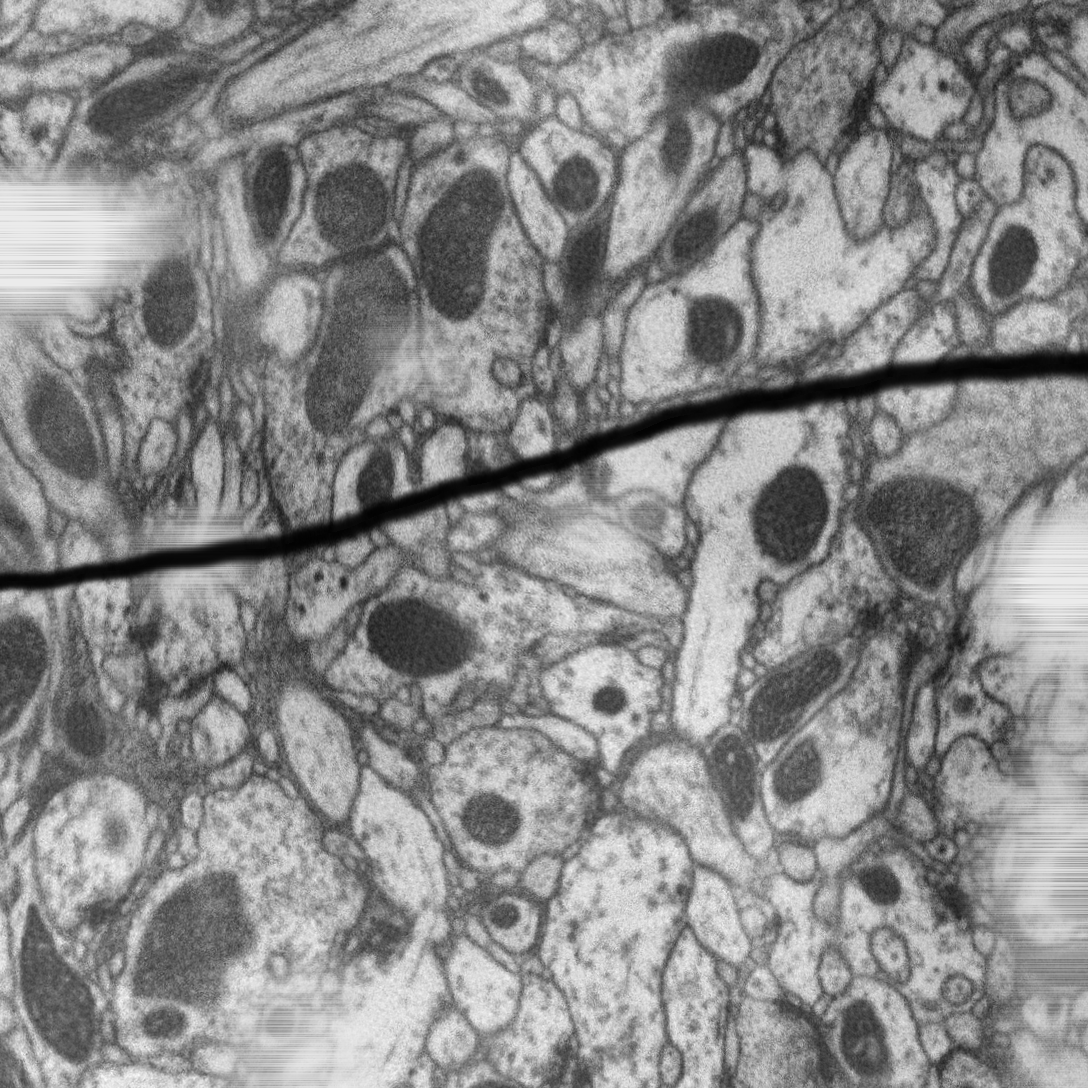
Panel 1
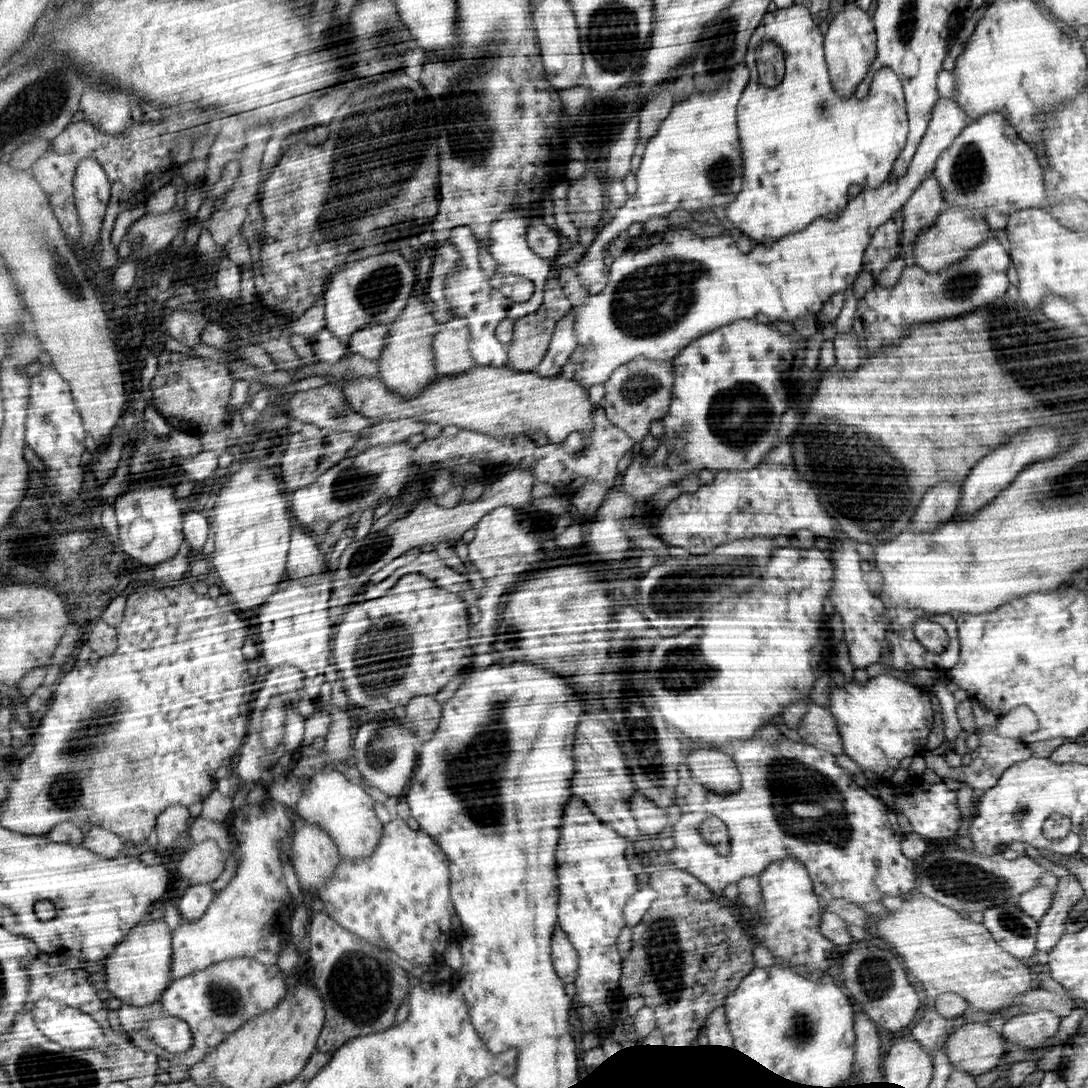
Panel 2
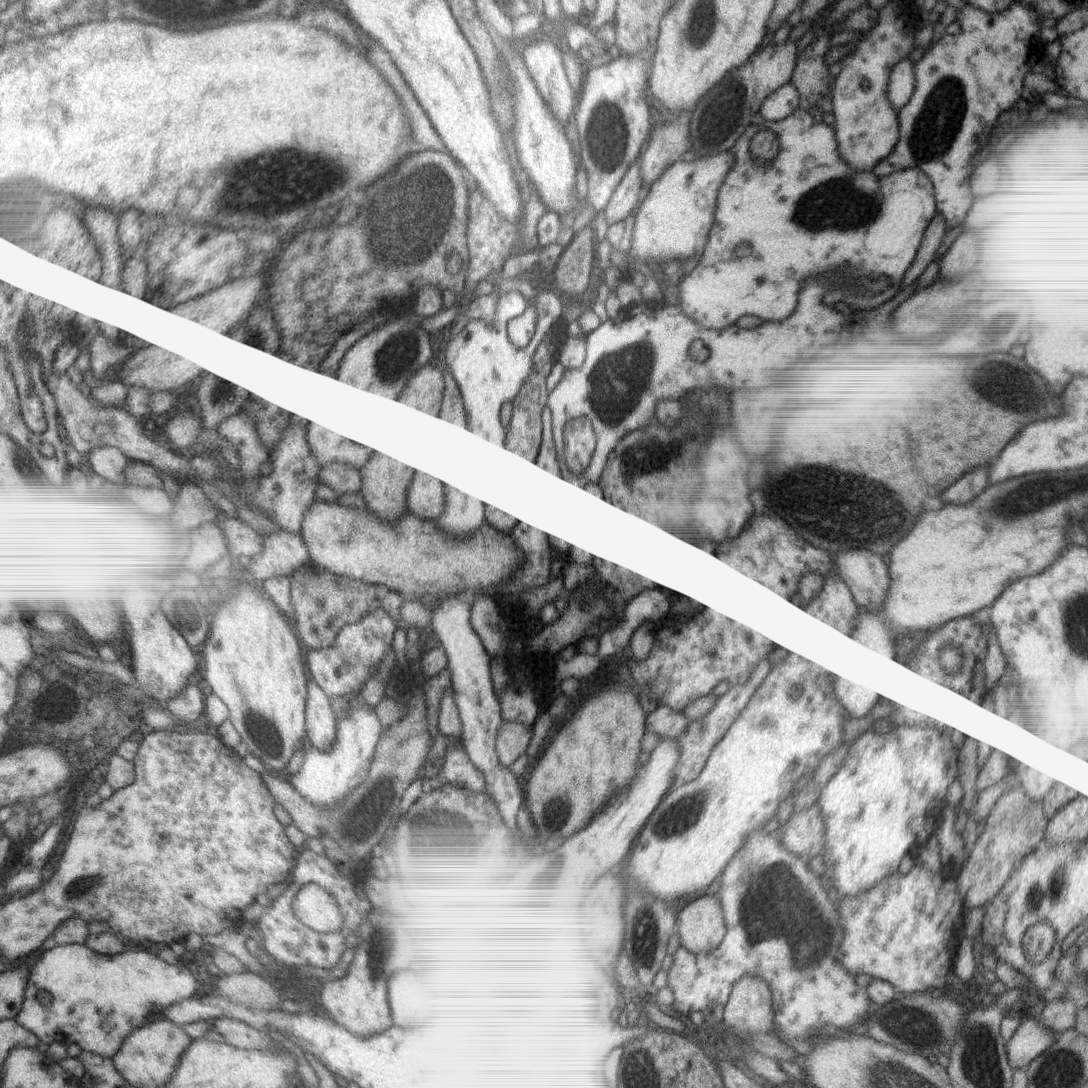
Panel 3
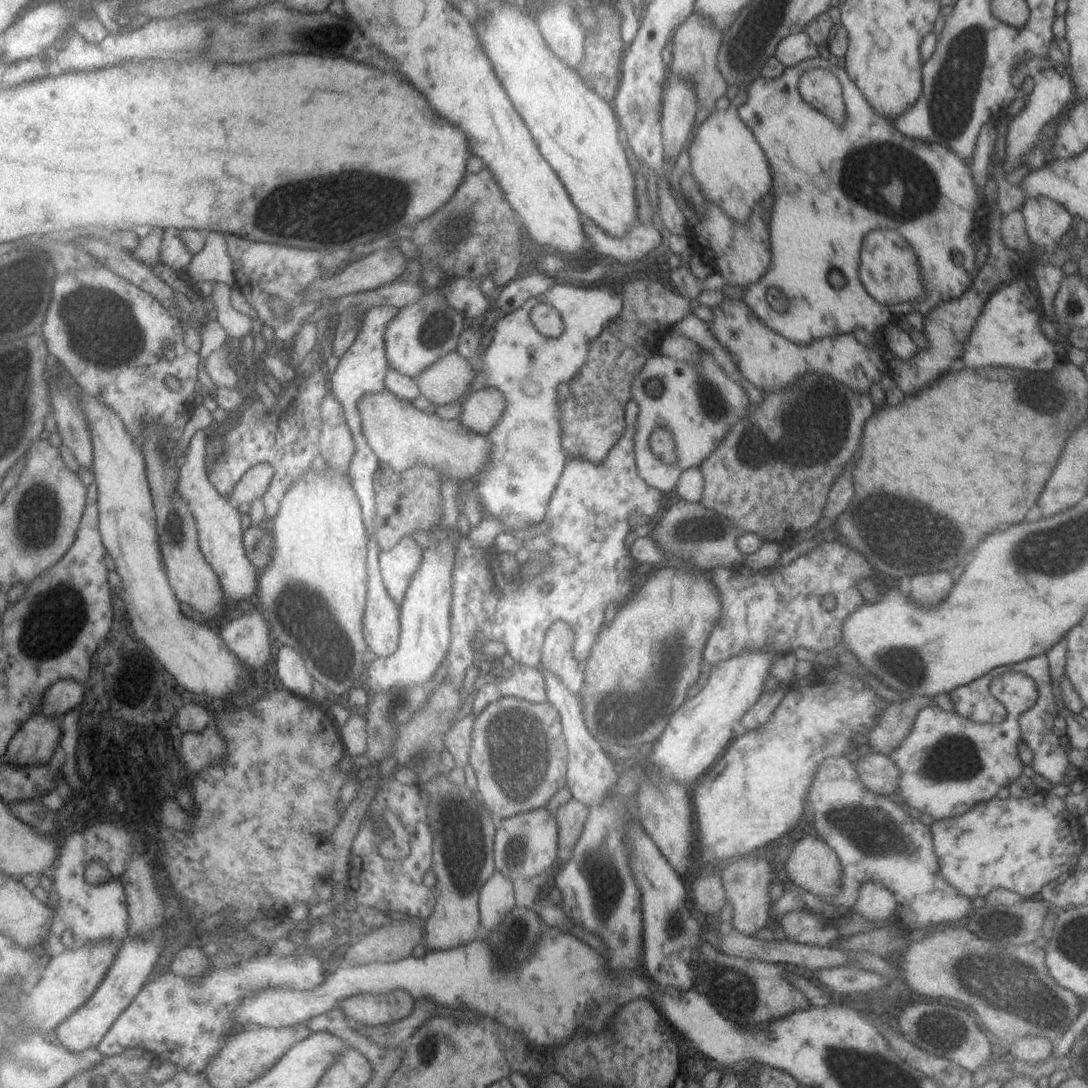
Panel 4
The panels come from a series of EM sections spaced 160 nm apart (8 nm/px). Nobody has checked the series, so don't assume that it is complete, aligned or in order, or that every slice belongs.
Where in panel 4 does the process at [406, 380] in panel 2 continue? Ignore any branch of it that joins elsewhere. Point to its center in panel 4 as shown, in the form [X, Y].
[446, 382]

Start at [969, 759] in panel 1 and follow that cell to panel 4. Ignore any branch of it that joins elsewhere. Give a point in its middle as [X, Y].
[951, 762]

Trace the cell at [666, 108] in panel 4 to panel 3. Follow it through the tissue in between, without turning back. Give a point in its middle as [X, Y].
[625, 195]

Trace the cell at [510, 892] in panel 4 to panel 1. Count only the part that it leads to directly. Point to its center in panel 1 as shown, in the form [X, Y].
[488, 994]

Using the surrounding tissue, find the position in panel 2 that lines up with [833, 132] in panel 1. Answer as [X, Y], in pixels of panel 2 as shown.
[830, 18]

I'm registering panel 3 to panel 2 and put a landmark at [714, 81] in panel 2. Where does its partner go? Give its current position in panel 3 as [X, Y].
[697, 176]

